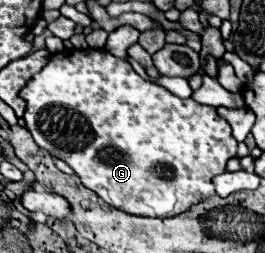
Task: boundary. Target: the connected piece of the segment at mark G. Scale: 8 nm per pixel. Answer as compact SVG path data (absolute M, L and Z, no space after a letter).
M62 50L58 54L52 54L50 60L46 62L46 66L28 80L28 84L18 92L18 96L26 102L24 120L26 120L26 128L30 130L34 142L40 148L44 148L46 152L50 152L50 156L64 160L76 172L82 186L96 192L112 208L118 208L126 214L136 214L136 216L146 216L146 218L168 218L168 216L176 216L176 214L186 212L190 206L194 206L196 202L202 202L204 198L210 198L214 194L212 178L216 174L224 172L226 162L236 154L236 146L238 146L238 142L232 136L230 124L222 116L218 116L216 108L198 104L194 98L182 100L182 98L174 96L172 92L168 92L158 82L154 82L150 78L142 78L130 66L128 60L116 58L108 50Z

